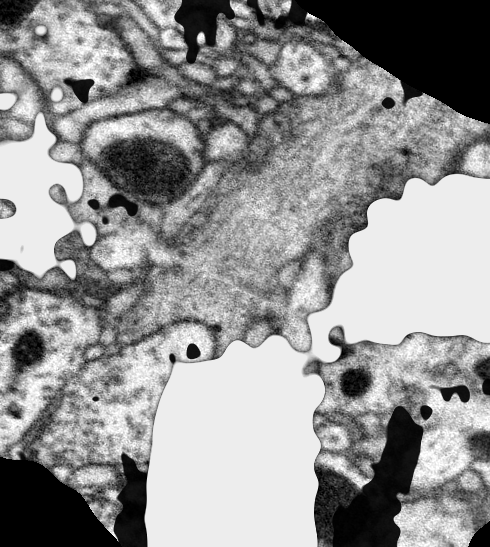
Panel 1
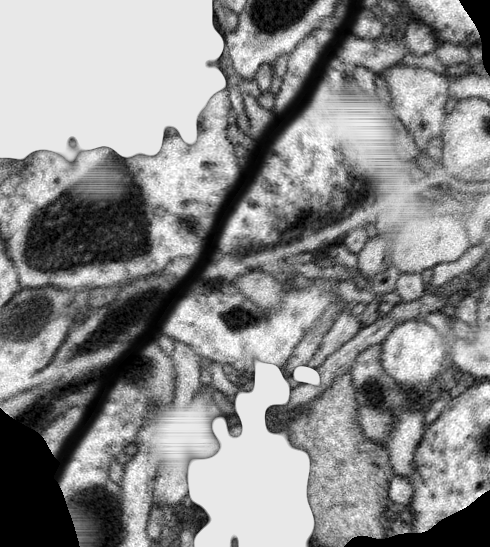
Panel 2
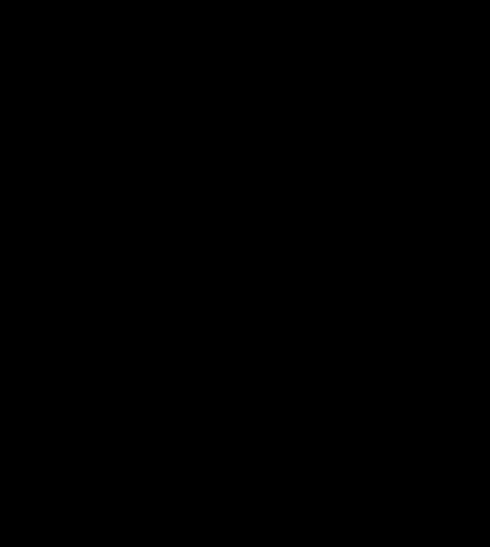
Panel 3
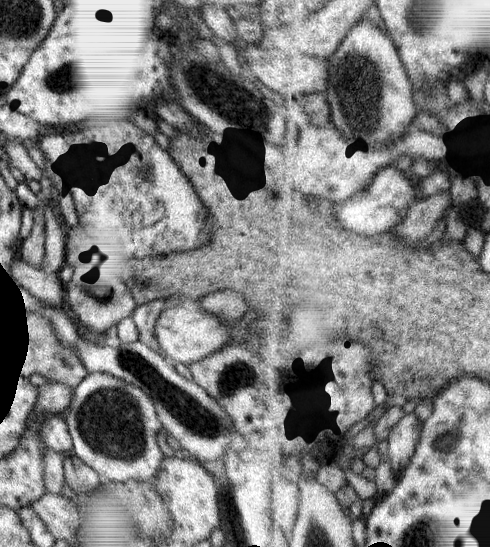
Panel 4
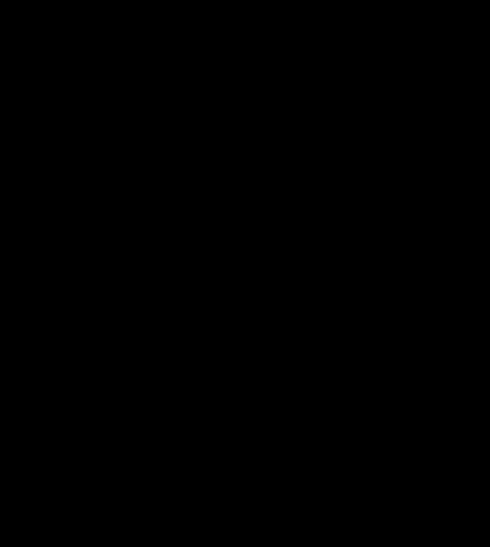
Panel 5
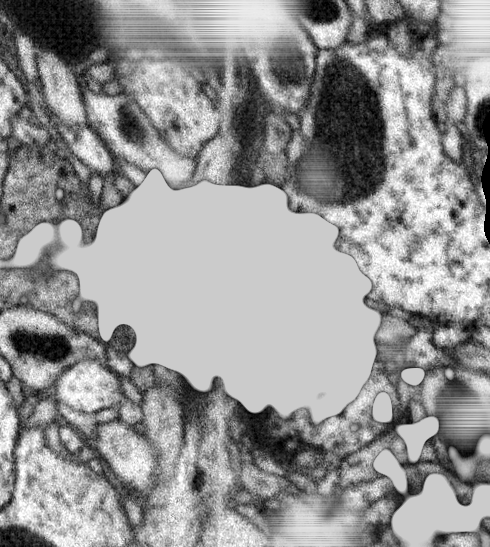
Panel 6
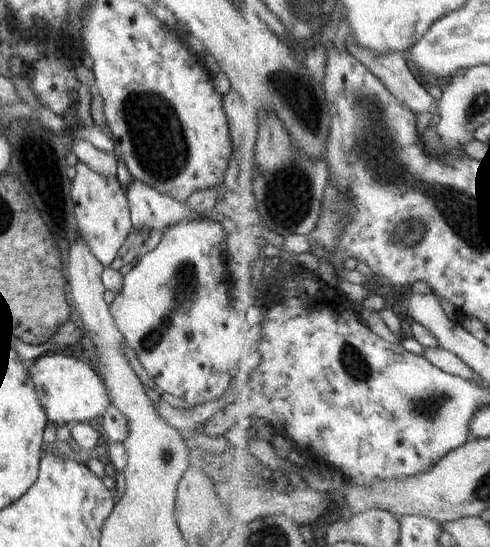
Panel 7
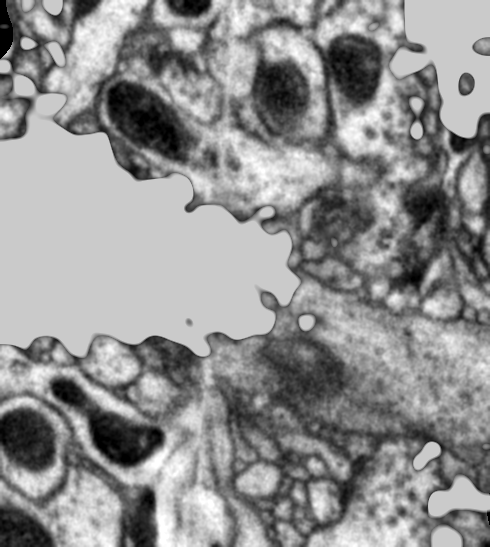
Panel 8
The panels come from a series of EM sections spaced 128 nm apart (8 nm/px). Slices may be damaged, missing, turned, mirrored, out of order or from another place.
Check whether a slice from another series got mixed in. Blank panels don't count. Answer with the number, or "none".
none

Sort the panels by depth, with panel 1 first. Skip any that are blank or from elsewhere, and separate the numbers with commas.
1, 4, 8, 6, 2, 7

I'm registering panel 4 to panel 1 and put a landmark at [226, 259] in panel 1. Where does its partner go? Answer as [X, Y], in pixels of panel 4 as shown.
[303, 228]

